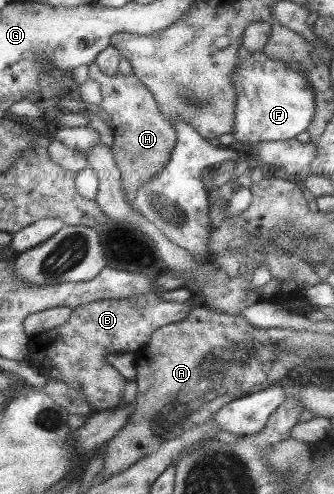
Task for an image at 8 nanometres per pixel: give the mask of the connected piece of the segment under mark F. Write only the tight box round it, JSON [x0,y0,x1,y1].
[230,50,315,145]

